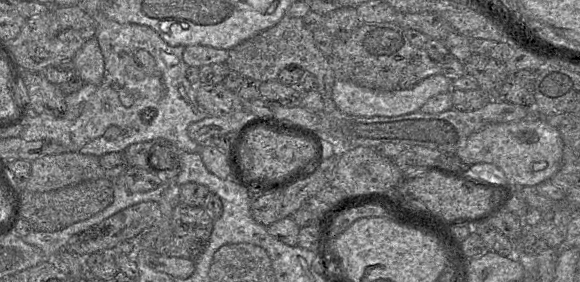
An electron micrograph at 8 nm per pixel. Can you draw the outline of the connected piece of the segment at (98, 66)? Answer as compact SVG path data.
M96 37L88 40L72 59L85 84L100 85L105 74L104 58Z

